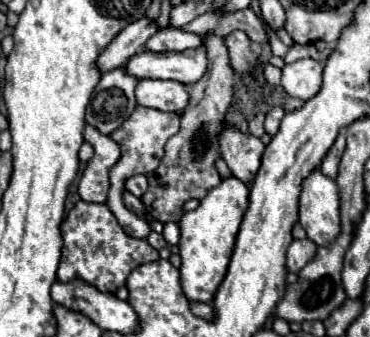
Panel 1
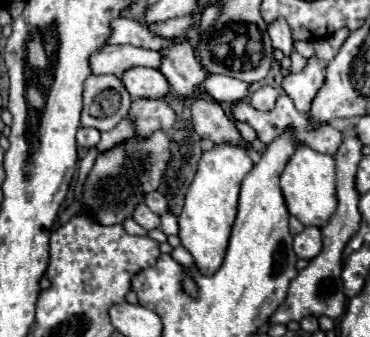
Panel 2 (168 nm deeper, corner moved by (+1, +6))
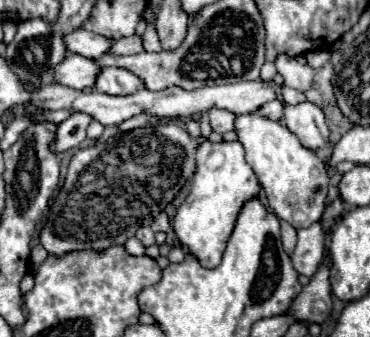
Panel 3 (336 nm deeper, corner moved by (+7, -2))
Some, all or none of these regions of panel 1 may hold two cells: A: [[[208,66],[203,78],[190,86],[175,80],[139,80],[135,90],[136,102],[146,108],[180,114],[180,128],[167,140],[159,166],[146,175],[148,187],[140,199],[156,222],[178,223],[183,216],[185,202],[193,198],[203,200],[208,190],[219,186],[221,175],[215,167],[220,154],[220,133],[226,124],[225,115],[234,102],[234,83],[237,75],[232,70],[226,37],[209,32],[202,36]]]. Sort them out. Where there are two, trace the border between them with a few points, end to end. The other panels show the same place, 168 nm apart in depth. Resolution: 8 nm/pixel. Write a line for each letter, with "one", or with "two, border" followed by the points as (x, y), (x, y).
A: two, border (189, 86), (187, 88), (189, 98), (180, 115)

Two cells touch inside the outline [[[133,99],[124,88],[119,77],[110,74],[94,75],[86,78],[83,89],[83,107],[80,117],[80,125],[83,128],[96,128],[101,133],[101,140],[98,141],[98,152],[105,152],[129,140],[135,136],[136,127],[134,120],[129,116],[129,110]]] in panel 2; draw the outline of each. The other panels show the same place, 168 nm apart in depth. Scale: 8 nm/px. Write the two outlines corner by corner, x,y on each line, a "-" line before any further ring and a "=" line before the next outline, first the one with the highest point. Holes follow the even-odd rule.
91,74
84,84
80,125
96,128
100,133
111,130
129,115
132,102
119,77
=
127,115
118,124
115,124
111,130
101,132
101,140
97,144
98,152
105,152
105,150
109,150
114,145
129,140
131,136
135,136
135,133
136,127
134,120

